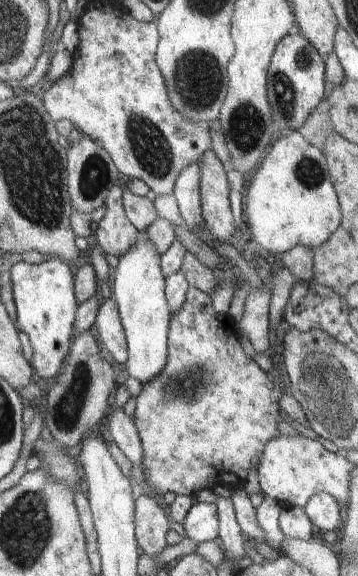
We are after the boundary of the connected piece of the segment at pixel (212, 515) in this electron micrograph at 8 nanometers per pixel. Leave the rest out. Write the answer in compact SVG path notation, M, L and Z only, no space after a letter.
M200 503L191 506L184 518L183 530L186 537L196 545L214 541L218 537L218 510L213 503Z

